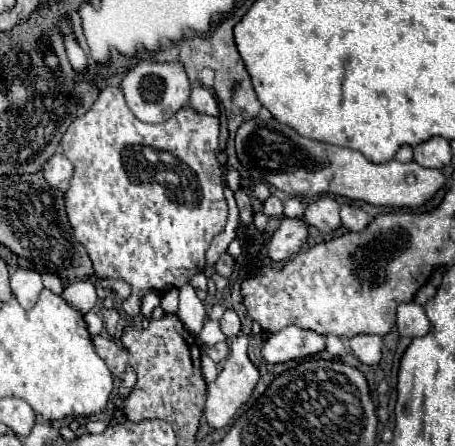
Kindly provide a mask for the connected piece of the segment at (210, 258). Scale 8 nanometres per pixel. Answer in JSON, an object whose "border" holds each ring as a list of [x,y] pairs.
{"border":[[[224,185],[224,197],[228,201],[228,221],[226,221],[226,227],[220,235],[216,235],[216,239],[212,239],[208,251],[206,251],[206,267],[204,267],[204,275],[208,277],[208,295],[214,295],[216,293],[216,285],[214,285],[214,279],[212,279],[212,273],[214,273],[214,263],[218,261],[218,257],[222,253],[226,253],[230,241],[236,237],[236,229],[238,229],[238,207],[236,207],[236,201],[234,201],[234,193]]]}

